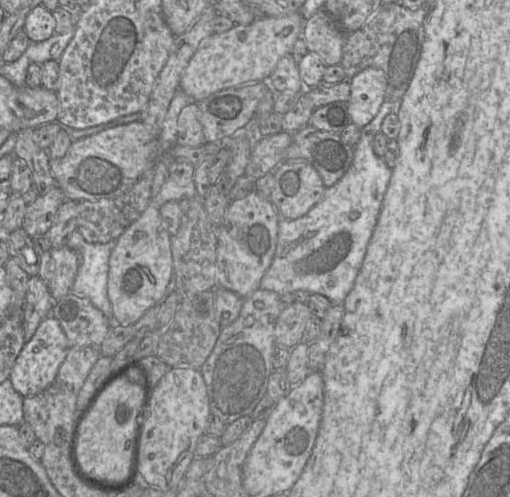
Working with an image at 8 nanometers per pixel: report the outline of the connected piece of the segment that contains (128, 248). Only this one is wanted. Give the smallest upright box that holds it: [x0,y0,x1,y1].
[107,155,173,325]

